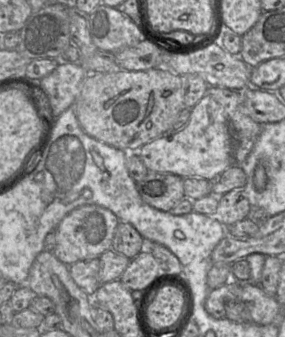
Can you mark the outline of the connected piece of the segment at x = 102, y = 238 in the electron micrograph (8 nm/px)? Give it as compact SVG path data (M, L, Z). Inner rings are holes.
M83 205L67 214L55 229L53 254L67 266L78 261L99 259L107 250L112 249L115 229L119 224L117 216L107 208L98 205Z

